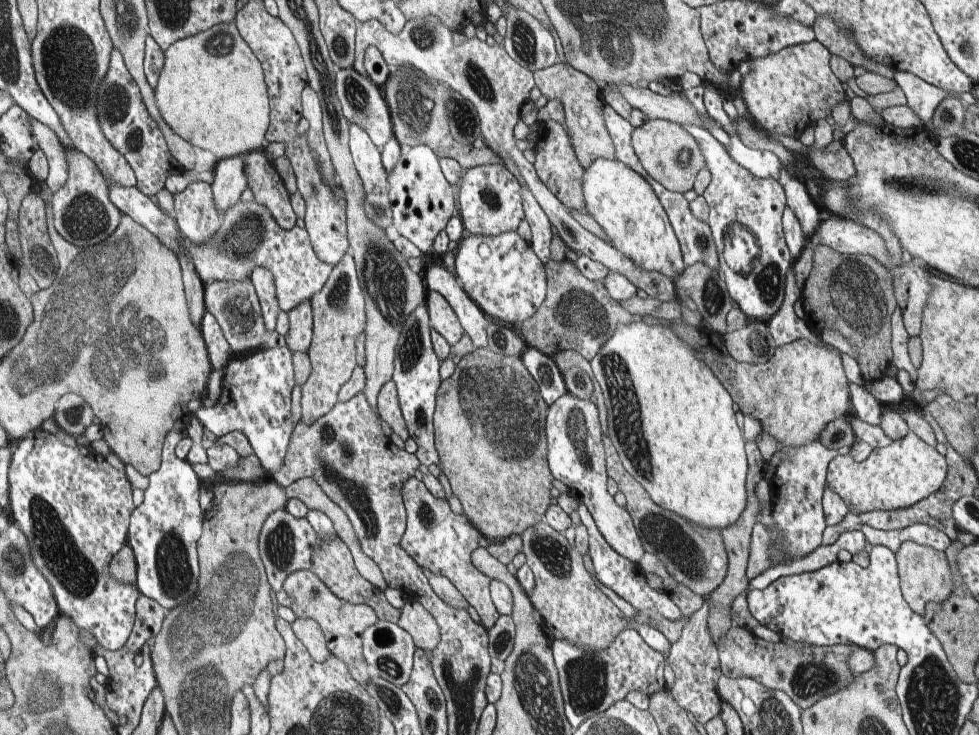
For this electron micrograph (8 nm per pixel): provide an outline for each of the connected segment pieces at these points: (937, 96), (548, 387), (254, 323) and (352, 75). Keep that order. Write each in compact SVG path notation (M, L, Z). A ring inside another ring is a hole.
M895 71L893 78L904 91L910 110L913 110L924 124L933 118L938 105L948 97L947 91L928 84L911 72Z
M528 346L521 355L522 362L540 385L546 404L554 404L567 393L564 378L560 374L560 370L556 368L556 364L552 362L552 358L548 358L542 352L534 350L534 347Z
M250 278L214 281L205 287L204 300L206 310L215 316L218 324L221 324L234 356L244 354L246 350L254 350L256 346L267 346L271 349L287 343L276 332L268 332L265 327L260 298Z
M354 68L340 70L336 74L336 94L338 94L338 100L342 104L344 116L349 120L350 124L354 123L362 130L365 130L374 146L381 151L389 140L396 138L387 102L385 98L382 98L378 88L379 86L374 86L369 78L362 78Z

